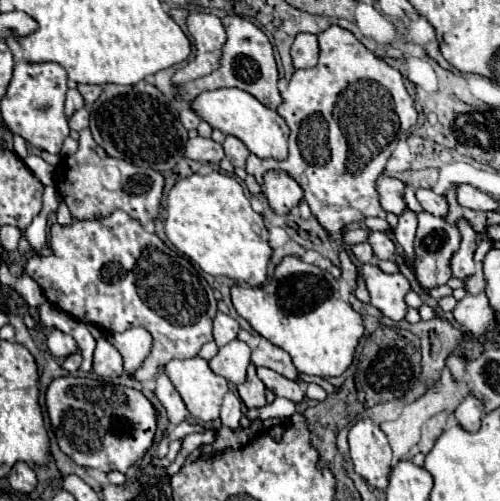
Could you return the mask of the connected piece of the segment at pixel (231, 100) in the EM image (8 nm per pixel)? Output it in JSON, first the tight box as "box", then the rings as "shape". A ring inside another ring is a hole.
{"box":[187,88,289,158],"shape":[[[219,88],[219,90],[205,90],[193,100],[187,102],[187,106],[197,112],[201,120],[205,120],[213,130],[219,130],[223,134],[237,136],[251,154],[259,158],[287,158],[287,138],[289,138],[289,126],[285,120],[271,108],[263,106],[255,96],[251,96],[245,90],[239,88]]]}

